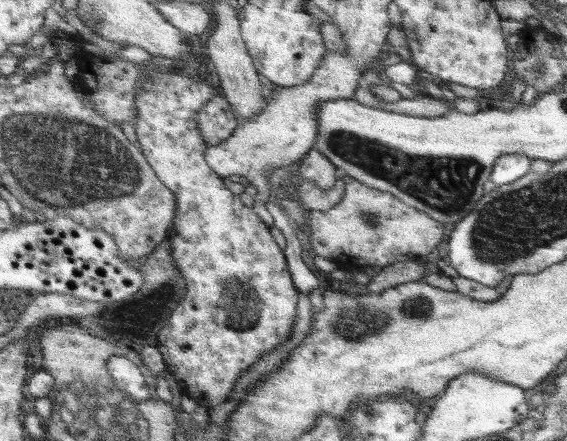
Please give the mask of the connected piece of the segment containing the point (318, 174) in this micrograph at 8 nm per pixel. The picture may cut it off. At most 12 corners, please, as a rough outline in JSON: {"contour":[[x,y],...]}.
{"contour":[[315,148],[299,163],[300,178],[324,190],[338,181],[333,164]]}

